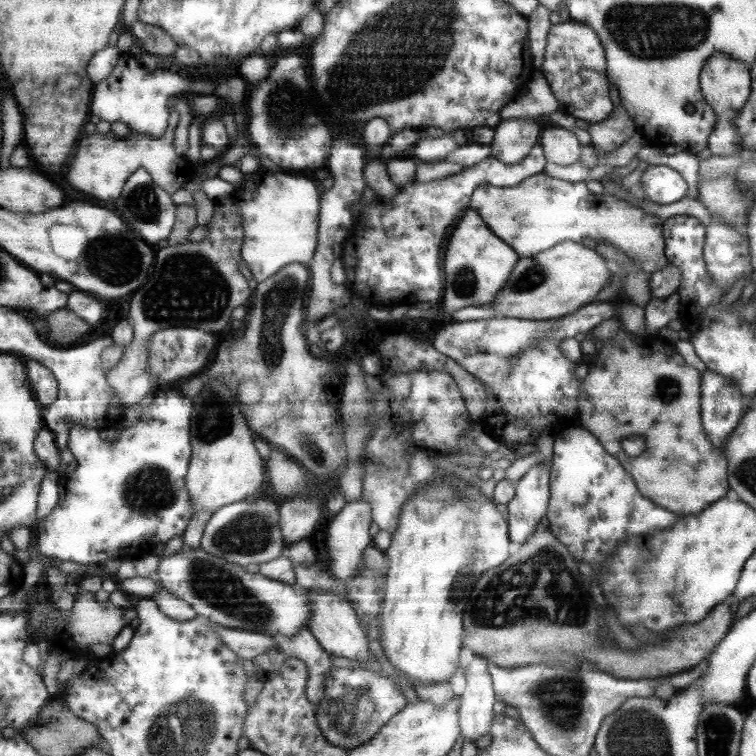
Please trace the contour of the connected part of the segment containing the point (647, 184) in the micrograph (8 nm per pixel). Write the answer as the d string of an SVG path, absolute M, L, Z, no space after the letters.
M648 166L640 181L645 198L658 204L678 202L688 192L688 183L683 179L683 176L669 166Z

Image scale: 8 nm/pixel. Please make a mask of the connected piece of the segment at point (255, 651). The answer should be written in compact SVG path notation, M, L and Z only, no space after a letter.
M213 625L213 628L216 636L243 659L253 660L276 647L274 637L227 626Z

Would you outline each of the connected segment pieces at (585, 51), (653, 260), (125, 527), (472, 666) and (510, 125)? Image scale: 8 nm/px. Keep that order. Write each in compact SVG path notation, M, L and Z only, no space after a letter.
M565 19L563 23L552 25L547 34L547 48L544 51L543 64L540 68L550 85L552 94L559 100L561 110L582 119L591 125L602 122L614 110L610 99L610 83L606 74L607 60L599 36L592 27Z
M542 172L524 178L514 186L483 184L475 190L471 207L484 214L483 221L514 247L520 259L544 253L564 240L582 242L590 238L617 246L639 262L636 265L647 273L670 263L667 262L663 220L606 192L592 193L586 182L566 182Z
M159 388L138 423L129 428L119 426L119 436L113 443L102 440L96 429L82 424L70 424L67 448L78 463L75 473L63 478L60 501L55 510L35 527L38 543L27 551L16 550L15 560L26 564L34 554L41 554L62 562L70 560L76 564L99 563L111 556L126 559L130 552L136 552L138 544L160 544L174 536L181 536L193 514L186 483L191 454L194 452L190 432L193 415L194 400L180 395L175 388Z
M475 654L467 666L468 680L462 692L463 702L459 708L460 726L463 740L473 742L489 734L492 721L494 703L497 701L493 682L488 674L489 660Z
M510 119L493 128L491 157L504 164L518 164L542 136L536 119Z

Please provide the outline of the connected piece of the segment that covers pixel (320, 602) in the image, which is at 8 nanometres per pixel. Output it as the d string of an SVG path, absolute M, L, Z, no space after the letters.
M310 590L308 594L311 598L313 616L311 616L307 628L319 640L320 647L332 656L343 656L348 660L357 660L360 664L367 664L373 658L373 654L368 647L370 637L361 627L357 612L348 603L348 599L344 600L341 596L319 592L319 590Z

